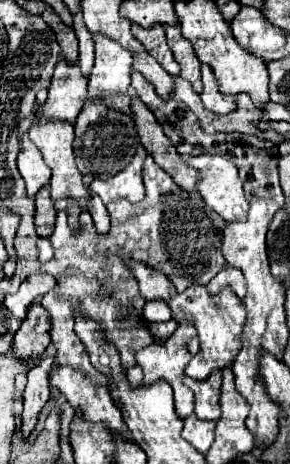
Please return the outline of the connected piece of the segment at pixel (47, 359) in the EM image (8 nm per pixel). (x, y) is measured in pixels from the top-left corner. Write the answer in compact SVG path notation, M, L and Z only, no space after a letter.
M50 344L40 360L40 364L32 366L28 372L28 384L24 390L24 410L22 410L22 426L20 432L24 434L24 438L30 436L30 432L36 426L36 418L42 410L42 406L50 400L50 382L48 382L48 372L54 364L56 358L56 350Z

